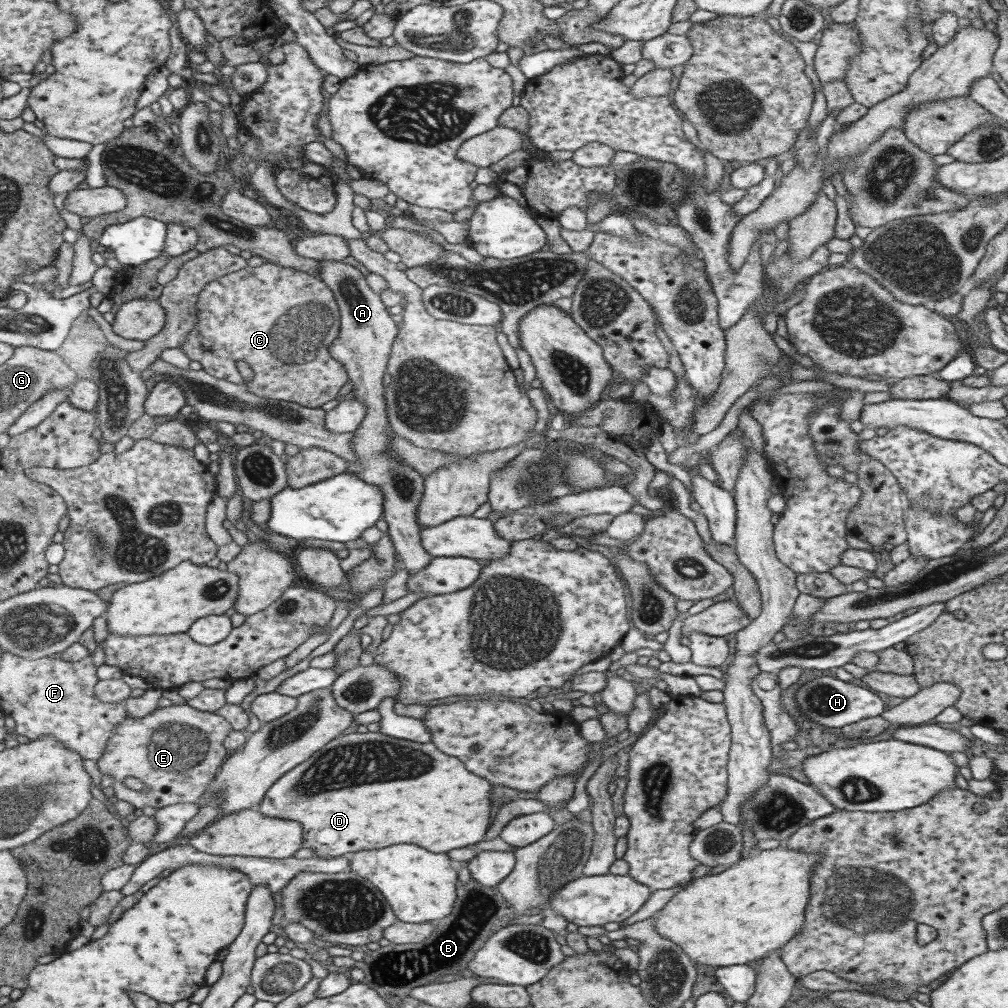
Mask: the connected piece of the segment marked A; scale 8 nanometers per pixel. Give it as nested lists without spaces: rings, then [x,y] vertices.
[[[335,260],[317,262],[314,275],[323,281],[332,292],[339,312],[339,332],[330,342],[328,351],[331,358],[345,369],[351,394],[365,407],[365,416],[354,430],[350,440],[352,453],[356,462],[350,463],[350,470],[365,483],[374,484],[382,492],[383,518],[387,523],[387,533],[392,548],[408,576],[419,573],[429,565],[434,556],[427,555],[419,543],[420,528],[415,522],[415,509],[423,490],[423,476],[415,469],[404,465],[399,459],[392,457],[388,451],[390,444],[390,428],[388,426],[384,387],[381,385],[385,374],[386,362],[389,360],[392,344],[398,327],[397,319],[388,315],[380,296],[373,293],[365,283],[364,275],[349,263]]]

